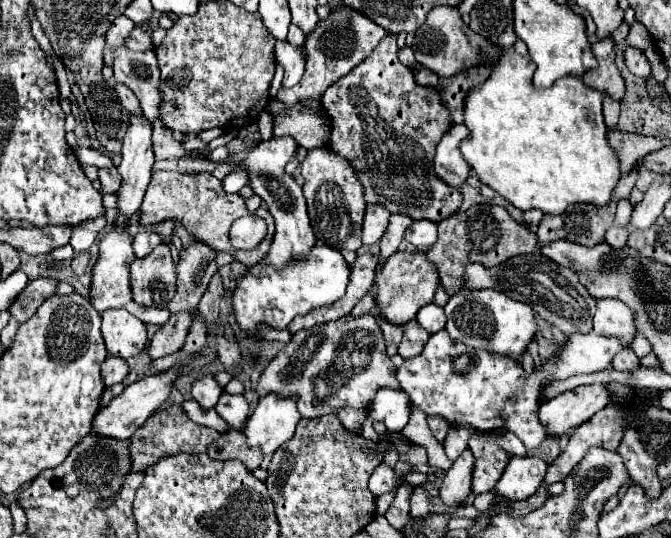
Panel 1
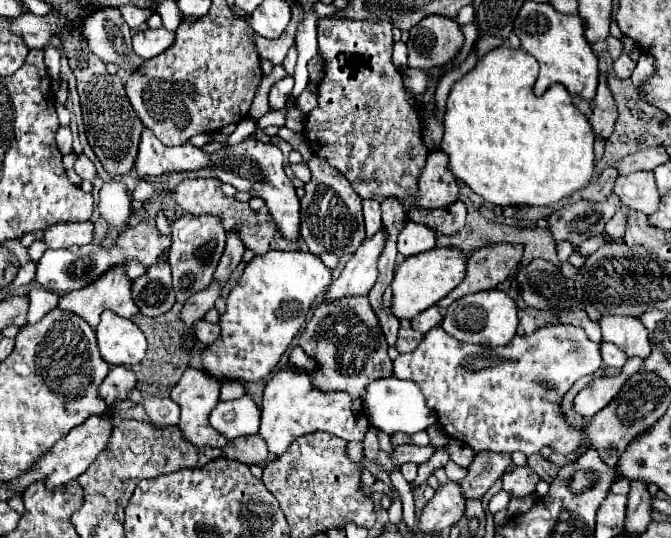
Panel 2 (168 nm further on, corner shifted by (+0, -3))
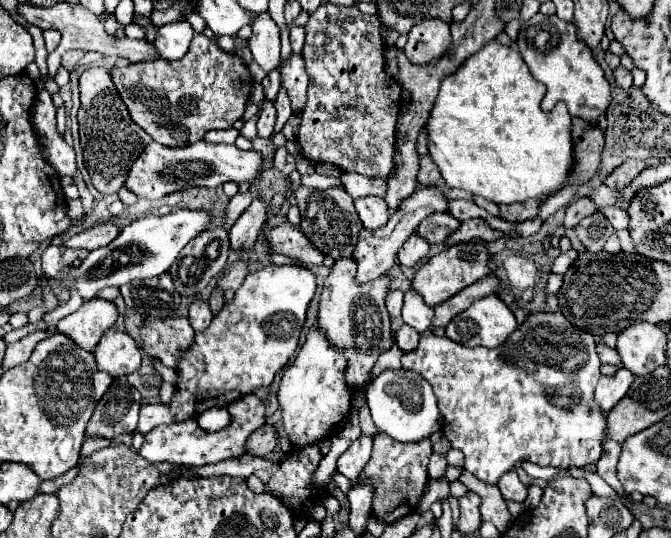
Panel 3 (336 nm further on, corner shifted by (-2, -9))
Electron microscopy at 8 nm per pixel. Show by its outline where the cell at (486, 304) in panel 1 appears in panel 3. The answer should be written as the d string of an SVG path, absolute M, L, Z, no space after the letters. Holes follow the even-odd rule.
M490 294L454 316L446 326L446 336L462 346L498 348L516 326L518 322L512 310L498 294Z

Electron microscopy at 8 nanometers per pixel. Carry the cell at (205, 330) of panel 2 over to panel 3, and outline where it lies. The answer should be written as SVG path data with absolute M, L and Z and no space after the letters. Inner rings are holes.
M194 300L190 304L190 324L196 332L202 332L204 328L208 328L208 324L212 322L212 312L210 312L210 306L206 300Z

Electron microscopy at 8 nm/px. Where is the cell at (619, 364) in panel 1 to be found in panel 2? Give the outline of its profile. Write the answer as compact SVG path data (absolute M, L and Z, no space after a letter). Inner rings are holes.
M602 342L600 344L600 350L602 350L602 360L604 360L604 366L616 366L616 368L622 368L628 360L628 356L618 350L618 346L614 344L608 344L608 342Z

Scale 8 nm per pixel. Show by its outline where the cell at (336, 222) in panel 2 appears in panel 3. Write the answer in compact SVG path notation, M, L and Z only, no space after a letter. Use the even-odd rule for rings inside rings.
M300 186L296 190L296 202L300 204L300 216L302 216L302 232L312 240L312 244L324 252L326 256L332 256L334 260L340 256L350 256L358 242L358 232L362 230L360 218L354 210L354 200L344 188L328 188L328 190L312 190Z

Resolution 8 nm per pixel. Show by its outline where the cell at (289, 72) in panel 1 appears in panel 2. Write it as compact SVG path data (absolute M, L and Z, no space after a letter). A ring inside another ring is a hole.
M286 76L286 78L282 78L280 82L276 82L274 86L272 86L272 90L270 90L270 108L274 108L274 110L280 110L284 104L286 104L286 100L288 100L288 96L290 96L290 92L292 92L292 86L294 86L294 78L292 76Z

